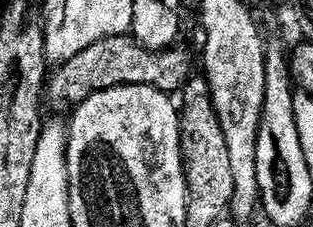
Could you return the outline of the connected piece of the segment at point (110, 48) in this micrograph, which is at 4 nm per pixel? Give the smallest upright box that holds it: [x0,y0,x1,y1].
[44,34,192,113]

